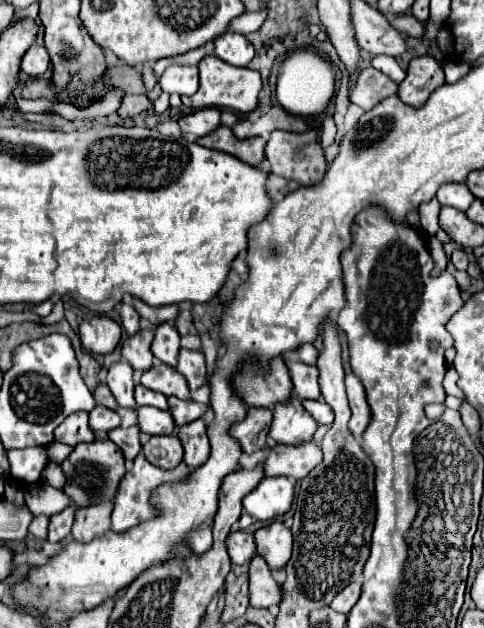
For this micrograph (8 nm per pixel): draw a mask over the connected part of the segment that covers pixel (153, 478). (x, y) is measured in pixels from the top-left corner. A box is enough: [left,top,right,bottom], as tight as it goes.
[112,454,190,532]

